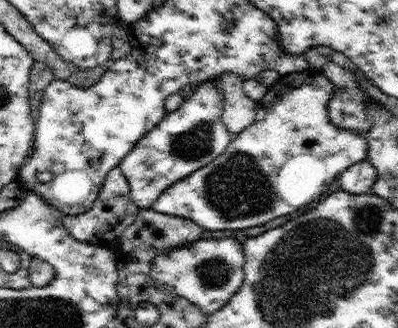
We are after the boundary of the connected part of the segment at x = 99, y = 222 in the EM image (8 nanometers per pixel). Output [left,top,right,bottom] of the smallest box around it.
[63,166,140,248]

